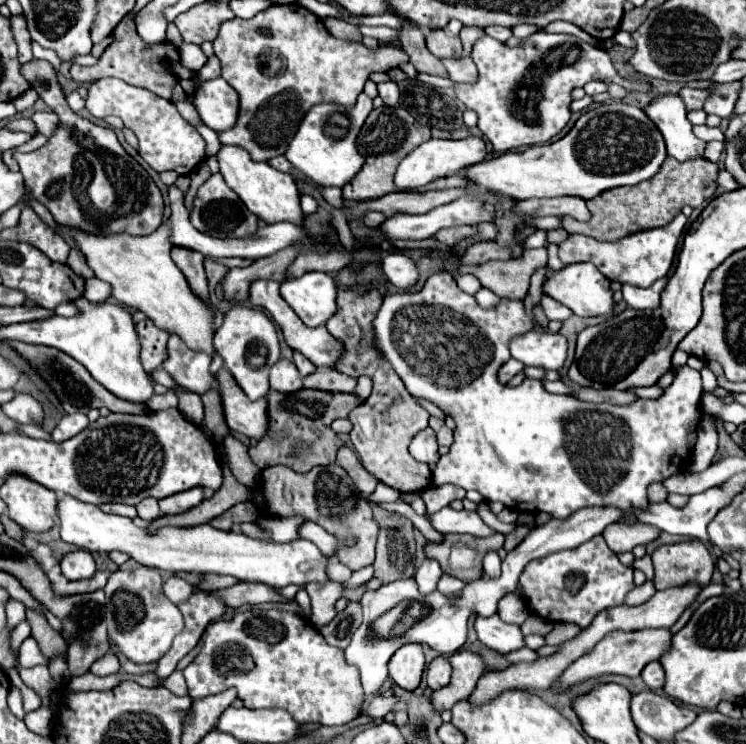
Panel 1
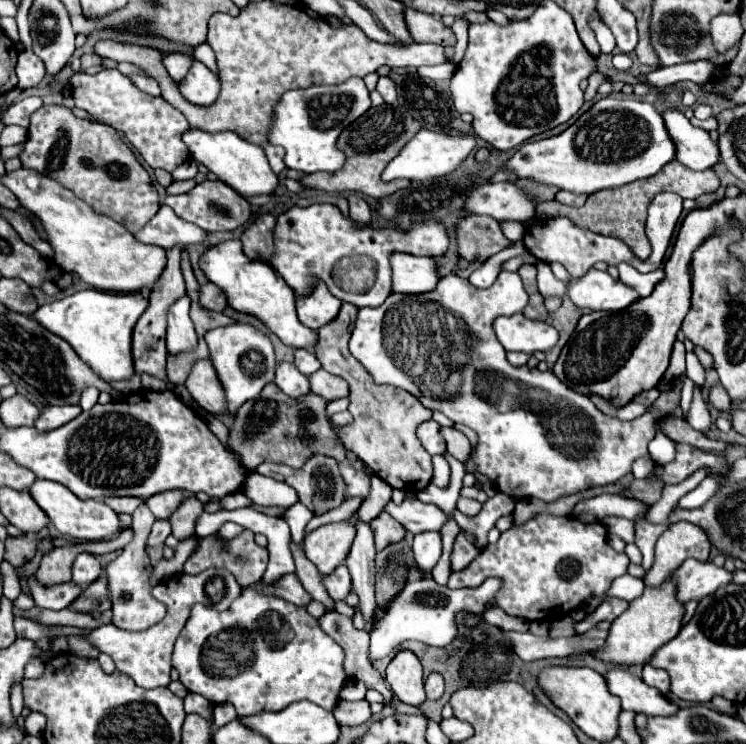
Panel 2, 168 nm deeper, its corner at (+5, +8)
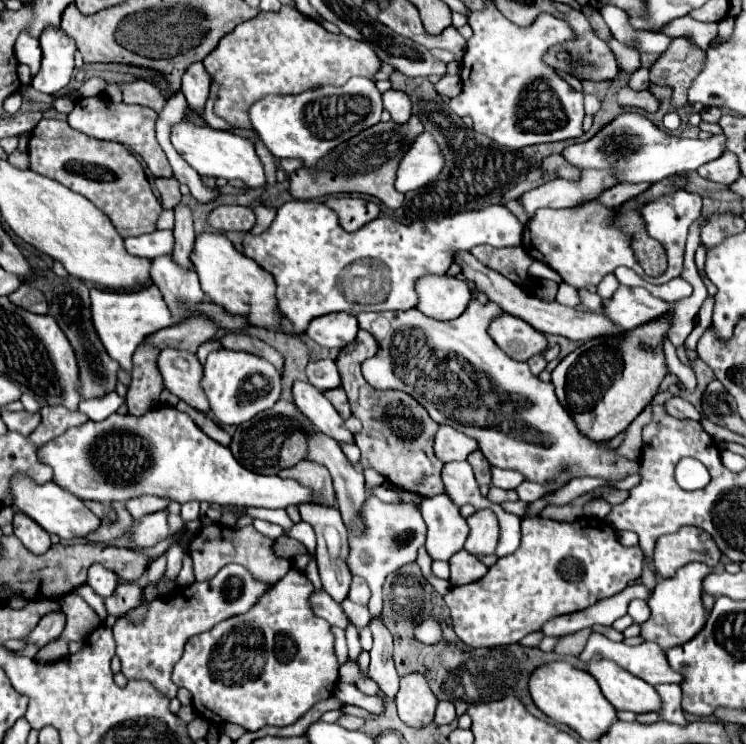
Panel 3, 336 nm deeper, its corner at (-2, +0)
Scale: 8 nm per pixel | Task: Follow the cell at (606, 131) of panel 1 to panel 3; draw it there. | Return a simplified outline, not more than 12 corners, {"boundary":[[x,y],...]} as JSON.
{"boundary":[[620,113],[562,157],[618,183],[658,183],[726,149]]}

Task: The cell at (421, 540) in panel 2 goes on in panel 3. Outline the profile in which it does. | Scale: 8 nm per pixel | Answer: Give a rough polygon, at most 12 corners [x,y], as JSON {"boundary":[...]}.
{"boundary":[[446,495],[422,499],[428,555],[448,561],[464,547],[466,519]]}

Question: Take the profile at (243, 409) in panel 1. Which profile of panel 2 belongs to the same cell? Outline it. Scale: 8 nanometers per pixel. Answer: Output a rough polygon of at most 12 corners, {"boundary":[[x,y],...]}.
{"boundary":[[209,359],[193,363],[185,387],[209,413],[227,411]]}

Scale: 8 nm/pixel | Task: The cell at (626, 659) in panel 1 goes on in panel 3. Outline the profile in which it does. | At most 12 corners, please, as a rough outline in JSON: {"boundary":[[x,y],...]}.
{"boundary":[[688,563],[660,579],[648,599],[644,641],[684,645],[706,623],[702,579]]}

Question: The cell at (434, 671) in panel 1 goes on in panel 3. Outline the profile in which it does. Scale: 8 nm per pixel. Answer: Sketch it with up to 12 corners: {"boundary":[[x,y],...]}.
{"boundary":[[438,701],[434,723],[450,723],[456,719],[450,701]]}

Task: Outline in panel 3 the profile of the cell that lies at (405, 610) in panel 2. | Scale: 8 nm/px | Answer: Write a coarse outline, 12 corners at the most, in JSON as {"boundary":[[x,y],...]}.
{"boundary":[[434,615],[414,623],[414,639],[424,645],[442,641],[442,625]]}

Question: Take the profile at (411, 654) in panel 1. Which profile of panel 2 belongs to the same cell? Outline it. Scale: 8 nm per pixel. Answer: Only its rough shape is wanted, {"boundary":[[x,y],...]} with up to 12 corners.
{"boundary":[[411,651],[387,667],[395,697],[419,707],[425,701],[423,669]]}

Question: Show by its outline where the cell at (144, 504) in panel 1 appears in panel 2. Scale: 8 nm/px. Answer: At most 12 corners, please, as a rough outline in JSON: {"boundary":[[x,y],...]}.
{"boundary":[[133,513],[133,539],[107,567],[113,625],[127,631],[159,623],[145,553],[155,517]]}

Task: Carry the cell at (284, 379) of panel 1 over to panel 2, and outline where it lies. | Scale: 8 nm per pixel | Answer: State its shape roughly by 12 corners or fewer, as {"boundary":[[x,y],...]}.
{"boundary":[[293,363],[277,367],[275,383],[291,399],[311,391]]}

